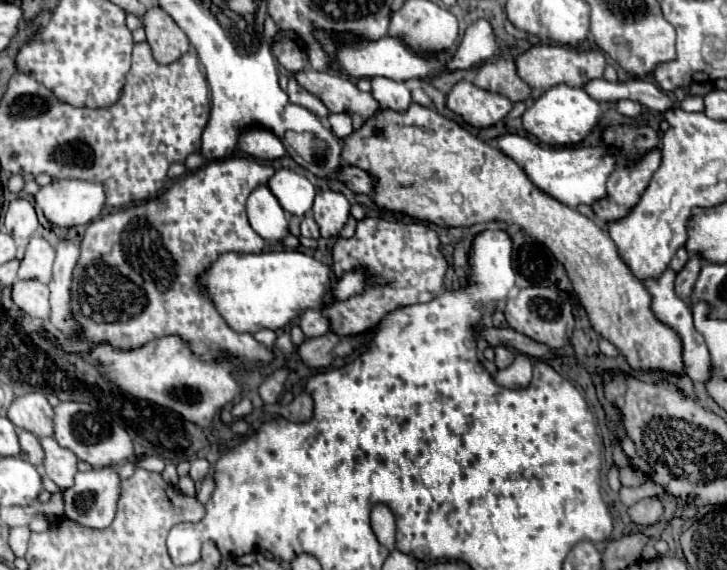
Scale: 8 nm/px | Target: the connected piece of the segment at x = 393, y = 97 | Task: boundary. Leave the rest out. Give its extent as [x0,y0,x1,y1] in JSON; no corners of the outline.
[371,77,411,111]

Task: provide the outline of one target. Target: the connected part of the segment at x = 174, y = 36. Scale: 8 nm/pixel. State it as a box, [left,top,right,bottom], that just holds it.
[143,5,189,63]

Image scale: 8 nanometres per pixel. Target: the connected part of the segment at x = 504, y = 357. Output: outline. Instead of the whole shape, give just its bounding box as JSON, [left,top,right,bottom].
[495,347,515,369]

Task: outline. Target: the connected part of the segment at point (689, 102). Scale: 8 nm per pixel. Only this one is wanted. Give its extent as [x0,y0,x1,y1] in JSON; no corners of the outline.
[681,95,703,113]

